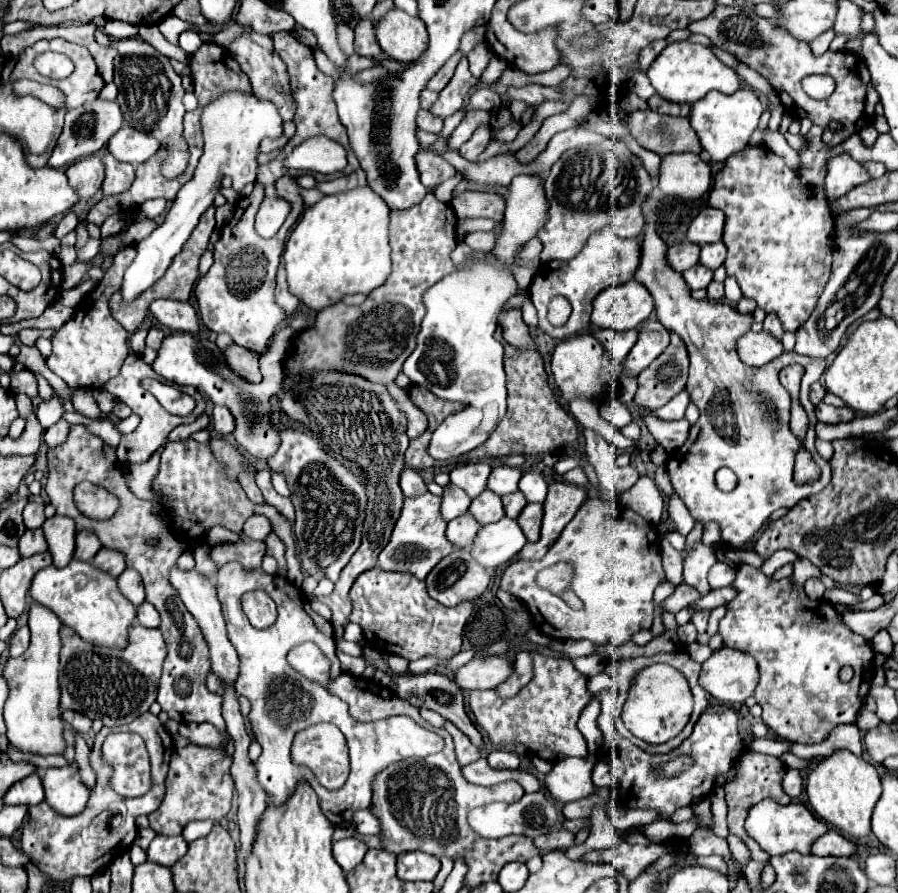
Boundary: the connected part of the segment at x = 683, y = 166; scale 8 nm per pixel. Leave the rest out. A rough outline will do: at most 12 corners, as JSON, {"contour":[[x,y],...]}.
{"contour":[[669,154],[661,162],[665,196],[701,198],[711,166],[699,156]]}

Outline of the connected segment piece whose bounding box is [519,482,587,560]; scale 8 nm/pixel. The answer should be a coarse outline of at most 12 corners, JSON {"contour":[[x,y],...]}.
{"contour":[[549,484],[541,540],[519,552],[543,558],[585,500],[583,488]]}

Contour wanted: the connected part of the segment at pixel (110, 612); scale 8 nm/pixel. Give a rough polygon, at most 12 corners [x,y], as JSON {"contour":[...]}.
{"contour":[[91,562],[35,574],[29,596],[95,646],[127,646],[137,608]]}

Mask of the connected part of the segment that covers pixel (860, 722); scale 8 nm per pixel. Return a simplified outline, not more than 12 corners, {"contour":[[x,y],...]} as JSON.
{"contour":[[861,710],[857,726],[861,732],[875,728],[879,718],[875,712]]}

